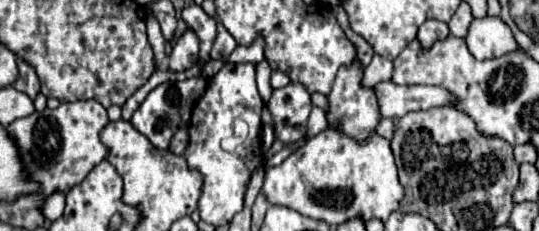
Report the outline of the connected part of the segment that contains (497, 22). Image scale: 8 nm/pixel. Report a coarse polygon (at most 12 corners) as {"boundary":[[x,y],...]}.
{"boundary":[[473,18],[465,42],[477,60],[517,48],[501,18]]}

